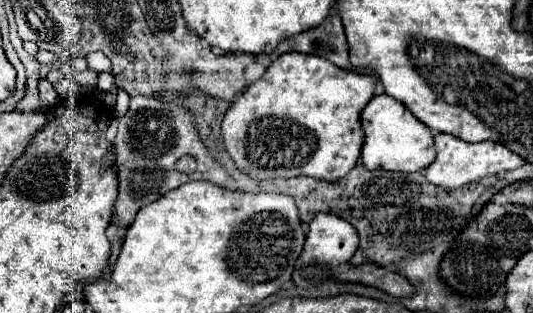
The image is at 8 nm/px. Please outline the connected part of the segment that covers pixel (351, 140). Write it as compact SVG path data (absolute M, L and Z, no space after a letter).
M295 51L283 53L267 67L265 75L251 83L251 87L247 87L247 91L227 109L221 123L225 147L233 157L235 165L257 181L277 177L289 179L299 175L323 181L337 181L353 169L361 155L361 111L373 99L375 83L377 77L373 75L339 69L337 65L331 65L331 61L317 55L305 55Z

